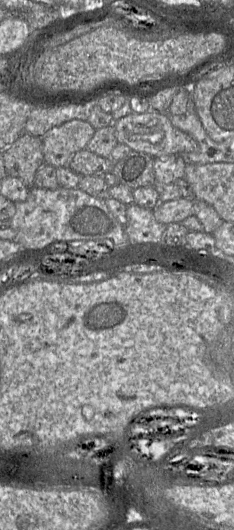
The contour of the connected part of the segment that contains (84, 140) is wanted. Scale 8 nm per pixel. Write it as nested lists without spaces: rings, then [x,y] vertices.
[[[72,119],[52,127],[42,137],[44,163],[67,166],[72,156],[87,147],[95,129],[87,120]]]

